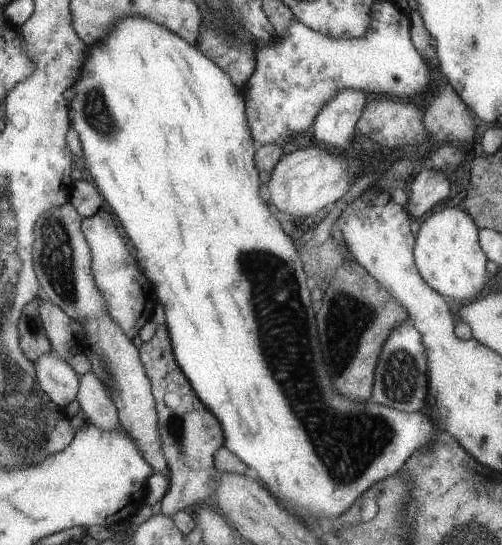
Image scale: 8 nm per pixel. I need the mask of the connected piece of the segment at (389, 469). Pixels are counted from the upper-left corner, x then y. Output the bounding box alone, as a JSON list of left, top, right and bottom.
[69,16,436,526]

